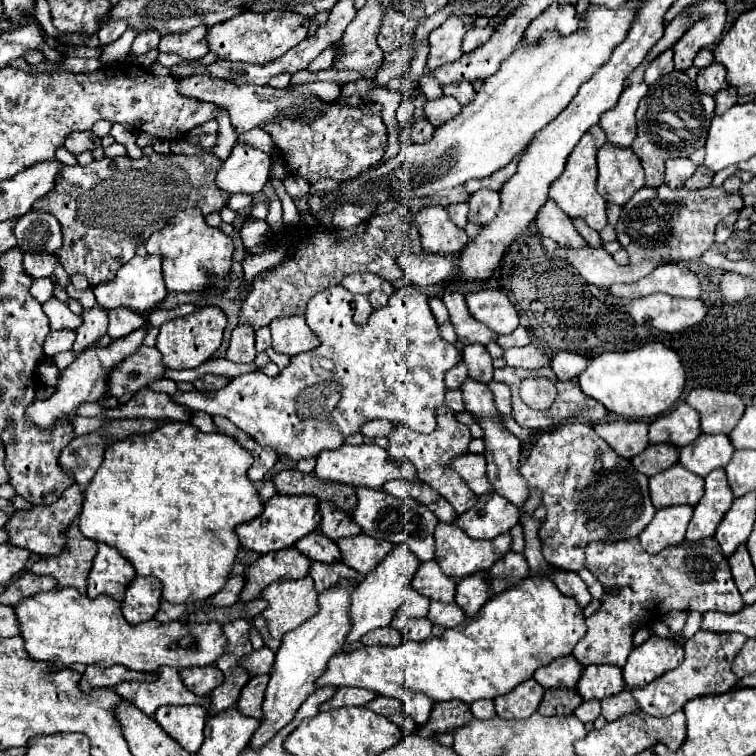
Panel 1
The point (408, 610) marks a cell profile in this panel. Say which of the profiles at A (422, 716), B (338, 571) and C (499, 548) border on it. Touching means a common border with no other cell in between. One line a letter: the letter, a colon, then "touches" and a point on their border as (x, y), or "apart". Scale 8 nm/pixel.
A: apart
B: apart
C: apart

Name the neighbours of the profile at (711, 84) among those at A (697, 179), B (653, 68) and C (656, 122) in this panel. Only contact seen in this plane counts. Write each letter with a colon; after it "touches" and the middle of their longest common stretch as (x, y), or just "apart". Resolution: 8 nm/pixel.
A: apart
B: apart
C: touches (702, 92)

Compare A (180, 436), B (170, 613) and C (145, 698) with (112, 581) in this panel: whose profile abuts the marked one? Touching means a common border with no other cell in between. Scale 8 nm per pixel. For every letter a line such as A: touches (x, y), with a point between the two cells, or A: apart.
A: touches (120, 554)
B: apart
C: apart

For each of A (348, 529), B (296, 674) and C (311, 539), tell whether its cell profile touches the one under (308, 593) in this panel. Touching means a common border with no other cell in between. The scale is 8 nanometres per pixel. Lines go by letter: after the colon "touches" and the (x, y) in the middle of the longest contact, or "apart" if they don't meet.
A: apart
B: touches (301, 624)
C: apart

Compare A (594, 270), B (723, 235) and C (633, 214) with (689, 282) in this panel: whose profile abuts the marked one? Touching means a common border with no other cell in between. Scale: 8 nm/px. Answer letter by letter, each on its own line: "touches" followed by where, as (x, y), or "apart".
A: touches (635, 280)
B: apart
C: touches (676, 262)

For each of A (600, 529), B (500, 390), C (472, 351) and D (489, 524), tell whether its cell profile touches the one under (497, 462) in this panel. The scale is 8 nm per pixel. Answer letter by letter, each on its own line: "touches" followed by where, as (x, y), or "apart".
A: touches (523, 479)
B: touches (493, 400)
C: touches (477, 380)
D: touches (505, 497)

